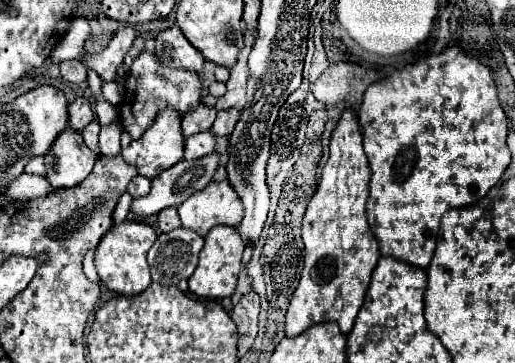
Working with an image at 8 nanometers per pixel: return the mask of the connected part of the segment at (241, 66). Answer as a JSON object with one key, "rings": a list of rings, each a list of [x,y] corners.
{"rings":[[[245,27],[245,47],[243,51],[239,53],[239,61],[235,63],[235,67],[231,69],[231,77],[227,81],[227,93],[223,97],[217,99],[217,105],[215,109],[229,109],[229,107],[235,107],[235,109],[243,109],[245,107],[245,85],[247,85],[247,57],[249,57],[249,51],[255,43],[255,37],[257,37],[257,29],[249,29]]]}

